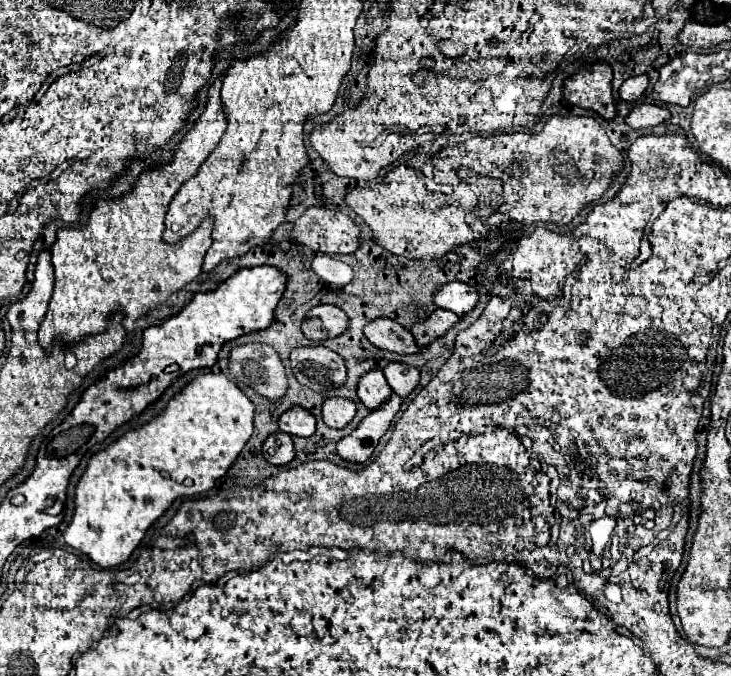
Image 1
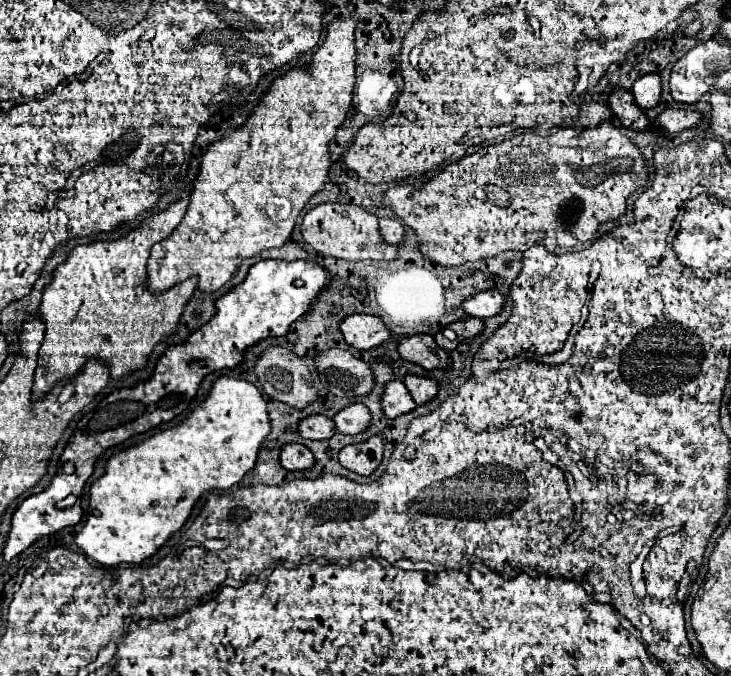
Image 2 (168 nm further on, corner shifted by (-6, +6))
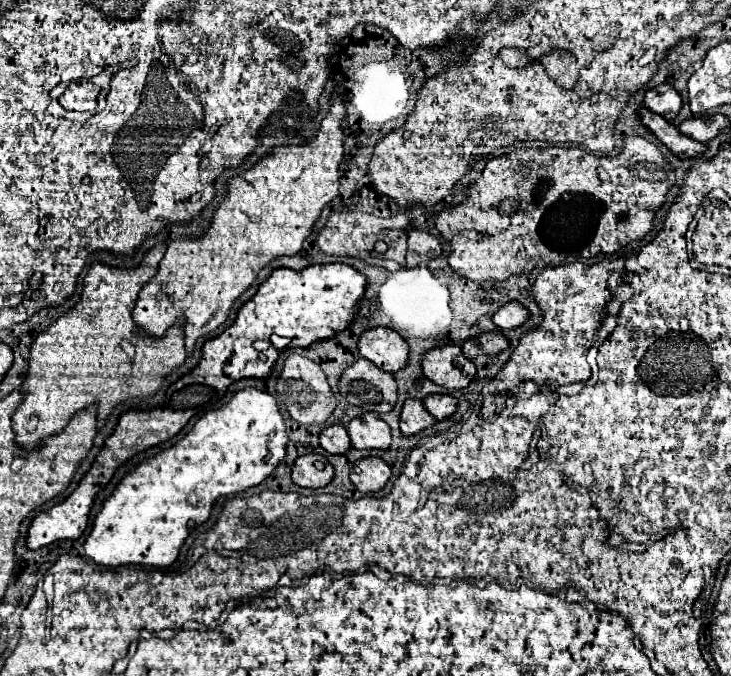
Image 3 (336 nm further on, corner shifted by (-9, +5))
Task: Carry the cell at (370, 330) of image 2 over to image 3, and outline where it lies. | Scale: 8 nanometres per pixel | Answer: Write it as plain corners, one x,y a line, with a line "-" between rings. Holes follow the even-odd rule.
369,329
359,339
359,351
365,359
387,373
397,373
407,365
409,347
393,329

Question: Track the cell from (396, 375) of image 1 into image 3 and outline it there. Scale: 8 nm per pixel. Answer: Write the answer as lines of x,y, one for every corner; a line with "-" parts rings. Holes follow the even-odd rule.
431,395
423,401
425,409
439,421
451,417
457,411
457,399
453,395

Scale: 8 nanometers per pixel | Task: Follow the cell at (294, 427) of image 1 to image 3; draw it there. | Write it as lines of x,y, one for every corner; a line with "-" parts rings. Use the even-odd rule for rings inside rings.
331,425
321,433
321,447
331,455
345,455
351,449
351,439
343,425

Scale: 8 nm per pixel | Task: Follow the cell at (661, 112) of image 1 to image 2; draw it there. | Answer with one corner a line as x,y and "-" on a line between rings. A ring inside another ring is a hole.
664,108
658,114
658,122
660,122
660,128
676,134
696,126
700,122
700,114
694,110
684,110
684,108

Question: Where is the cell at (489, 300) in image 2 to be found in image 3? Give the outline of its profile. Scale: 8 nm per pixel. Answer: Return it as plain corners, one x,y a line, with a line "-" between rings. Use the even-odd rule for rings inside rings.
511,301
507,303
505,307
501,307
495,315
493,315
493,323
499,325
501,329
517,329
517,327
523,327
529,319
529,311
517,303
517,301

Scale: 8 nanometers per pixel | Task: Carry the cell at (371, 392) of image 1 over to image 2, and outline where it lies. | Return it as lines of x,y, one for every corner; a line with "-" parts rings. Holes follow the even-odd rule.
390,380
384,386
384,394
382,394
380,404
382,404
382,412
388,420
410,412
416,406
410,392
406,390
406,386
400,380

